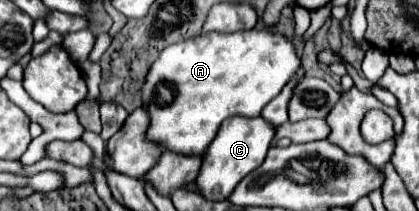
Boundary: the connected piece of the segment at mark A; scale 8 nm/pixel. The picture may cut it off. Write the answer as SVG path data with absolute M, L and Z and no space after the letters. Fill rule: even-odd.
M251 29L237 33L201 33L191 37L189 41L181 41L169 45L161 51L157 61L151 65L145 83L141 87L141 99L153 99L153 105L145 105L149 115L147 141L159 143L163 151L183 153L183 155L201 155L207 145L213 141L219 125L227 117L259 117L261 109L279 95L283 85L297 73L301 67L301 59L295 55L293 43L279 33L269 29ZM263 55L273 63L255 63L255 59L263 59Z

